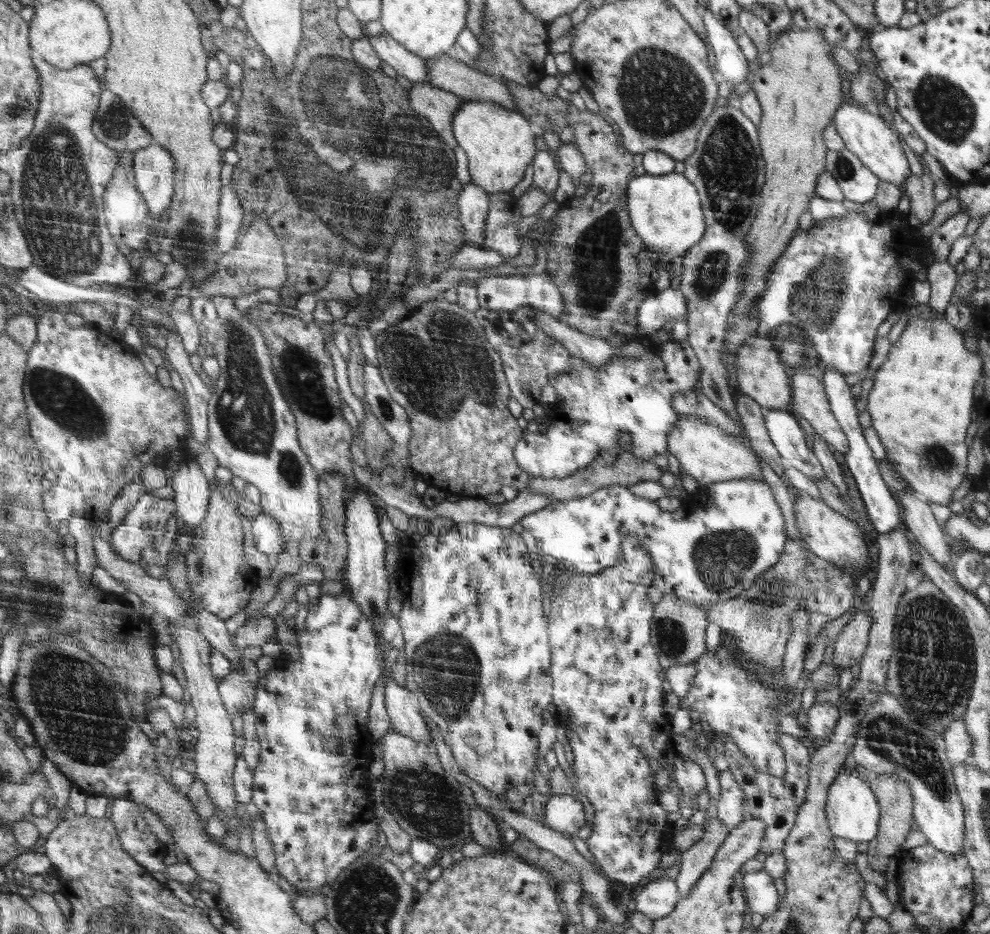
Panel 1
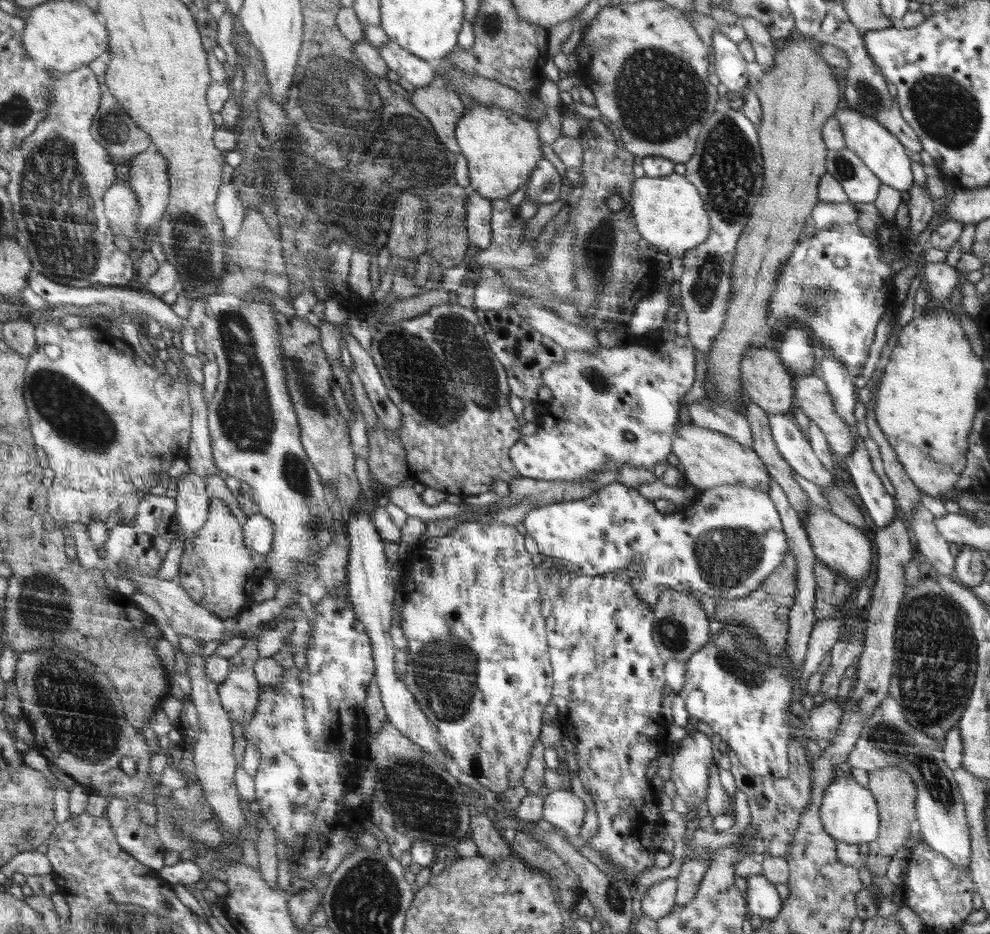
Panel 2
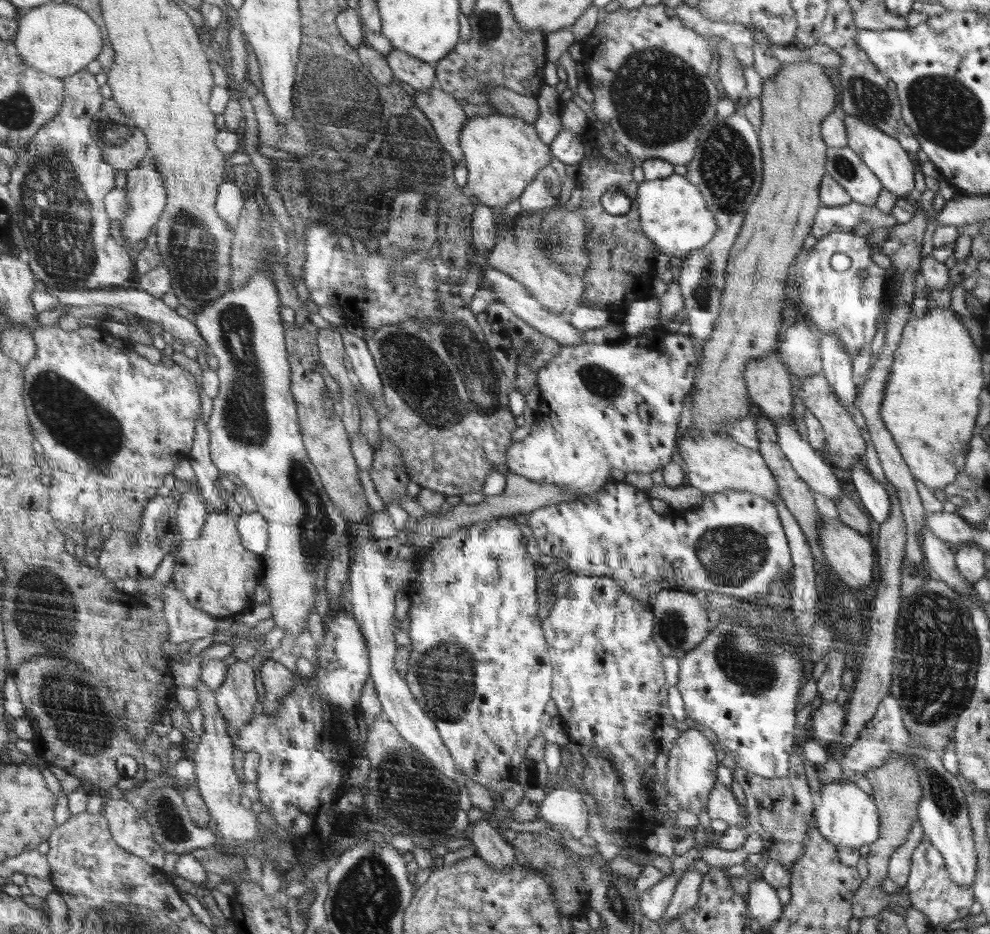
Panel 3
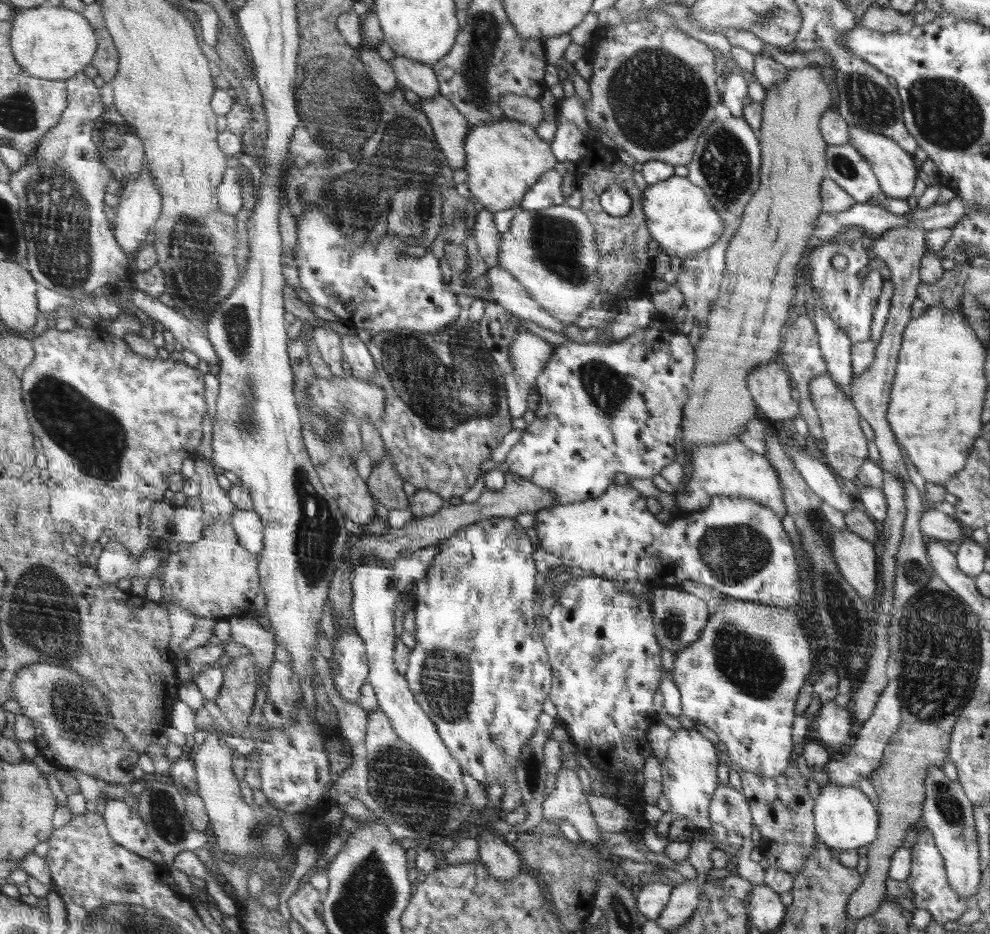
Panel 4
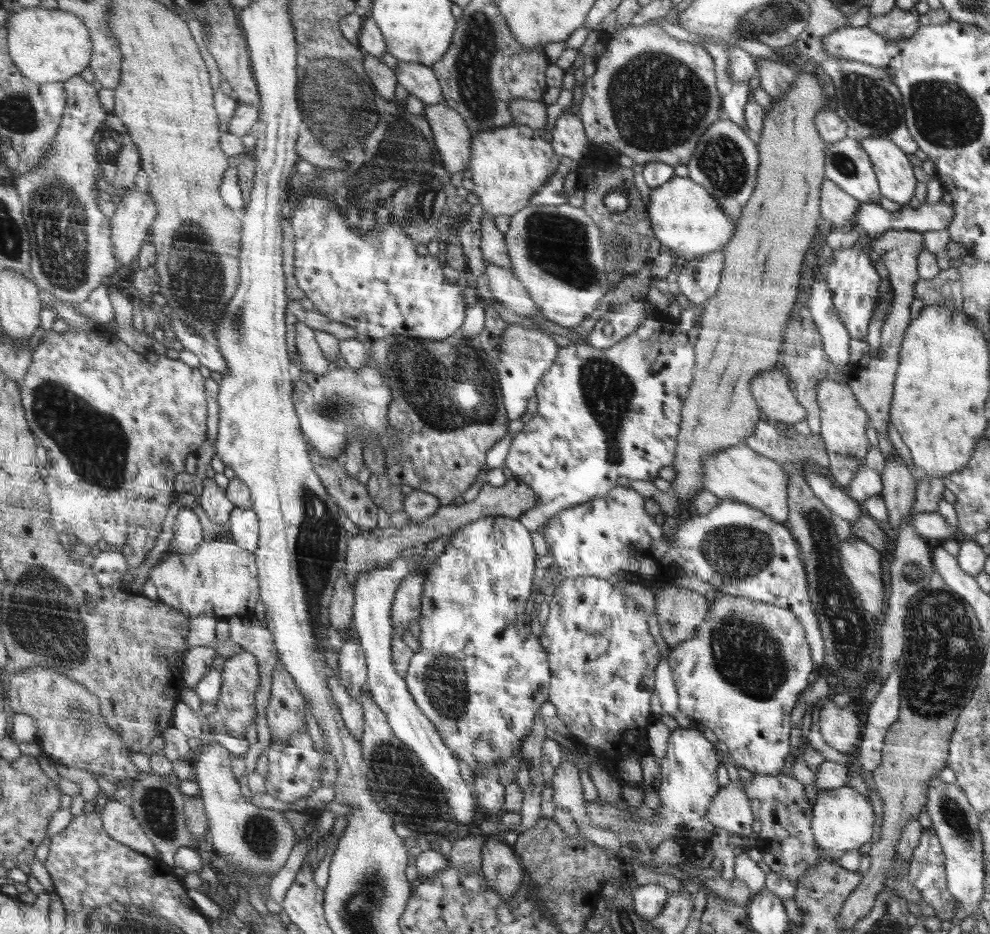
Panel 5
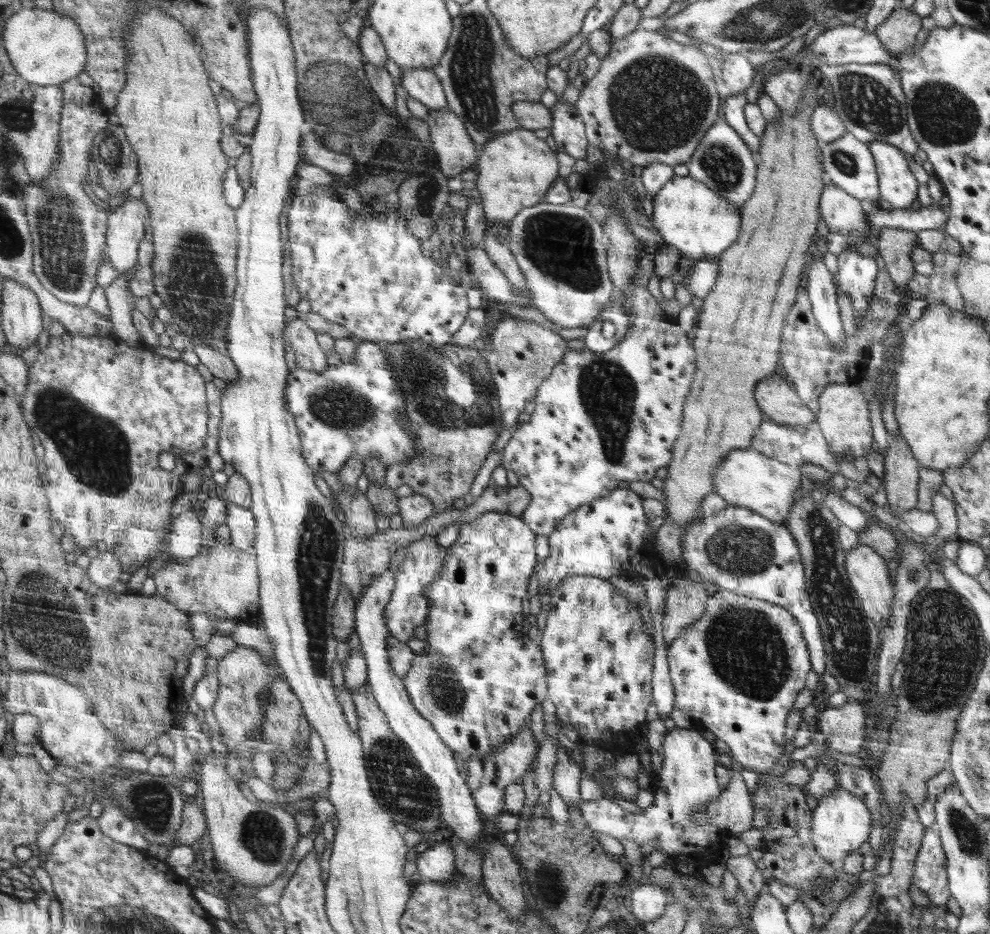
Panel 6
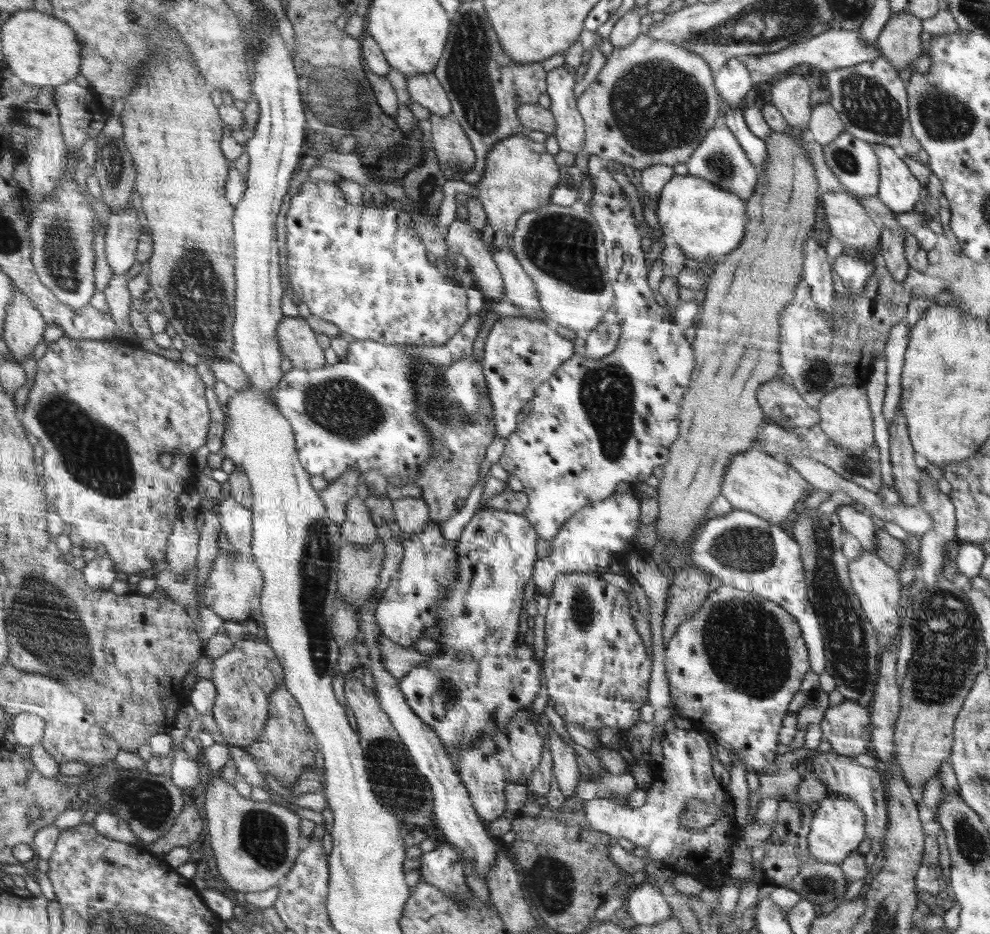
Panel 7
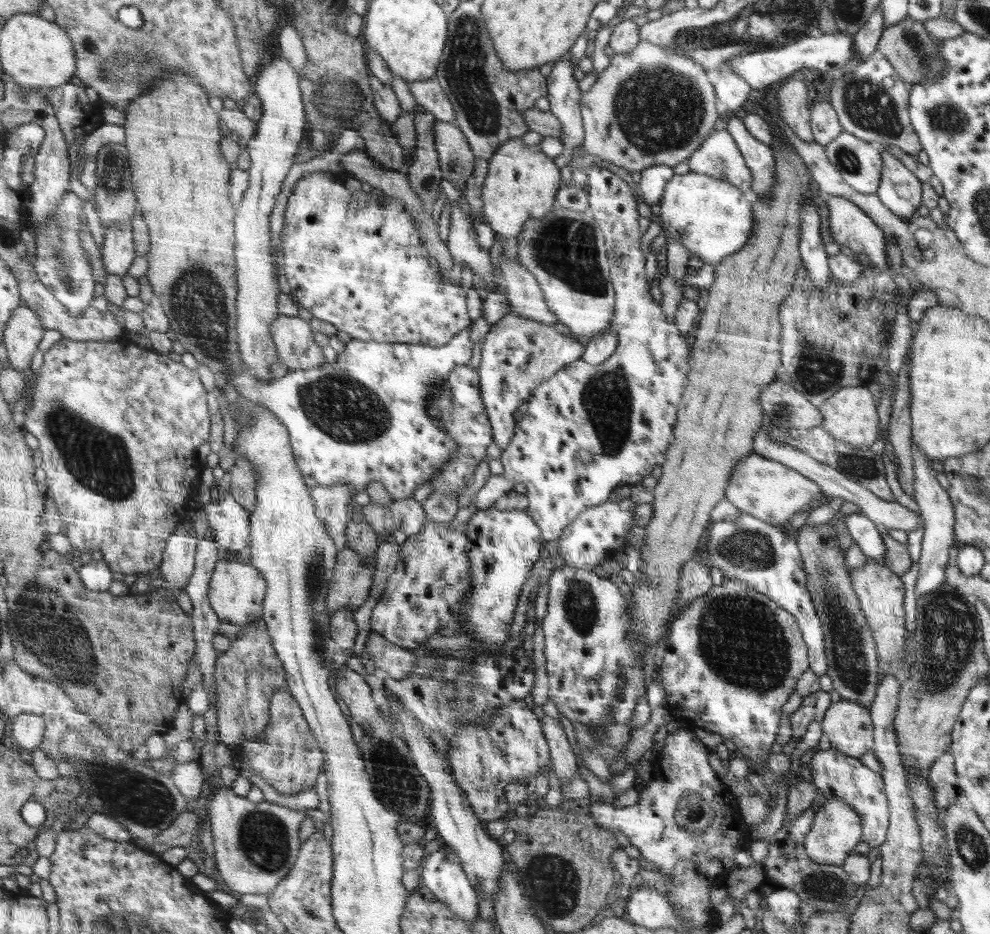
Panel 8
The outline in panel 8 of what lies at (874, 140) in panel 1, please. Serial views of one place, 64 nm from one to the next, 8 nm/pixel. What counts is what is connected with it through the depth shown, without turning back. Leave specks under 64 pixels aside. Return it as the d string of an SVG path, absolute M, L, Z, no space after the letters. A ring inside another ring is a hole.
M880 148L884 168L877 195L881 203L898 218L908 220L916 212L922 200L922 182L897 160L890 152Z

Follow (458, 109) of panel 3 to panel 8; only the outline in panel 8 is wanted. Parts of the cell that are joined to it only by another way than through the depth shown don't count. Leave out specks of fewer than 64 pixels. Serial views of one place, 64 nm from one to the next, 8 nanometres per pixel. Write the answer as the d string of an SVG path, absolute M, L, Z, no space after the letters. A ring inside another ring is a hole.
M434 120L435 148L444 179L454 186L465 186L476 168L476 156L455 122Z

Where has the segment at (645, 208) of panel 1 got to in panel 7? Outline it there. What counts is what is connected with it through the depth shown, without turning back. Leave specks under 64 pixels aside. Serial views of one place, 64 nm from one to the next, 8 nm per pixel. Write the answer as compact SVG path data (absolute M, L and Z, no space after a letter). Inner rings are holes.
M691 174L675 175L664 185L657 201L663 237L677 244L687 258L715 266L744 240L745 227L749 223L748 202L713 182Z

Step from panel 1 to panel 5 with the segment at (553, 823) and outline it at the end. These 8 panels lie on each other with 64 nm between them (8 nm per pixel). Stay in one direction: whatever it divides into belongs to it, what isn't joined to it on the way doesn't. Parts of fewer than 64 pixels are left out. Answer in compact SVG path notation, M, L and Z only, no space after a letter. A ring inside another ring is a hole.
M562 757L560 766L556 769L553 776L553 788L554 795L551 802L544 802L542 804L541 816L552 816L554 814L554 808L560 806L560 808L568 811L577 824L577 828L580 830L580 835L592 843L596 843L598 846L606 847L612 852L618 855L620 847L625 843L625 840L619 836L616 836L614 832L602 832L600 827L595 827L587 817L587 806L584 806L584 798L582 798L582 788L580 788L580 774L578 774L578 768L570 764L569 759Z

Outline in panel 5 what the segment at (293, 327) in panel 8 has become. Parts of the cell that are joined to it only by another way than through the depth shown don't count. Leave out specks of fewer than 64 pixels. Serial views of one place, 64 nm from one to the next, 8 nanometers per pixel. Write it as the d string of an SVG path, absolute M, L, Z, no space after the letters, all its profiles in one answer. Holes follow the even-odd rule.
M297 321L295 328L296 348L302 366L308 372L325 375L329 371L331 365L324 357L323 352L320 350L314 338L314 329L306 326L300 321Z

